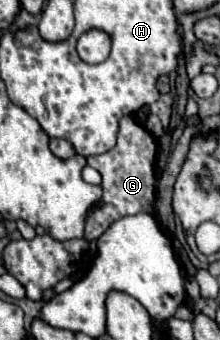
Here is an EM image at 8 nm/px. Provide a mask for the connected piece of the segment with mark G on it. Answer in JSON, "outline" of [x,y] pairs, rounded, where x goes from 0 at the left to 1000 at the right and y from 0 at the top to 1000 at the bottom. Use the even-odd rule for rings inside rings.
{"outline":[[[555,344],[545,350],[545,379],[536,379],[536,421],[518,438],[482,444],[473,456],[418,456],[400,462],[400,485],[427,491],[464,515],[464,603],[418,621],[386,647],[382,697],[400,709],[445,703],[518,650],[573,638],[573,632],[618,632],[645,621],[691,621],[700,603],[700,456],[709,456],[709,409],[691,391],[645,379],[636,368],[609,362],[600,344]]]}

